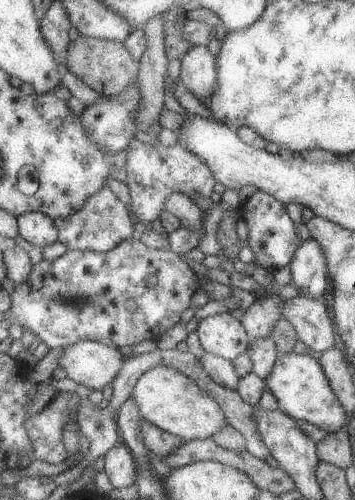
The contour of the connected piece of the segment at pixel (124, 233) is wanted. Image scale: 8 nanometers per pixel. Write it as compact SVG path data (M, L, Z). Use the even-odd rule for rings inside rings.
M103 187L97 194L87 199L83 208L72 212L62 219L55 219L59 227L59 242L67 246L69 251L97 251L108 252L113 250L124 240L138 236L135 232L136 217L130 213L131 208L109 188Z

